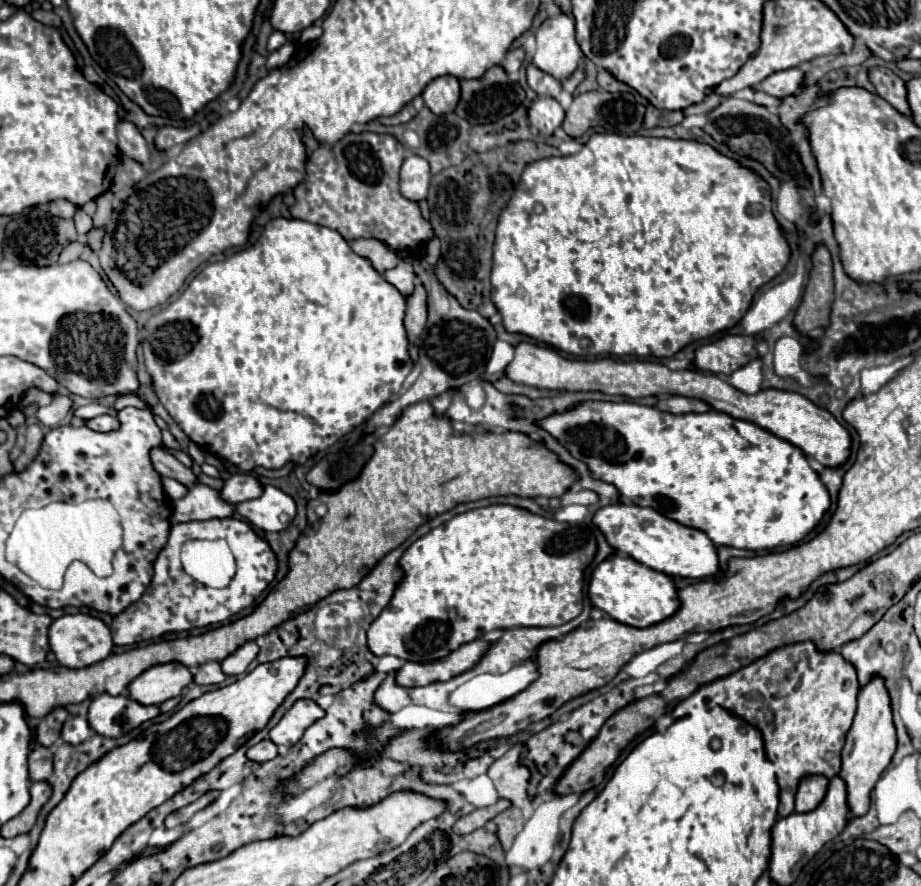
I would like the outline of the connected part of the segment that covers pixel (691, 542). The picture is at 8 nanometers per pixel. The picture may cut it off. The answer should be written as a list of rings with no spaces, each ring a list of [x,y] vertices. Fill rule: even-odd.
[[[624,503],[606,505],[596,511],[594,525],[598,525],[602,529],[608,543],[616,551],[628,553],[628,557],[632,557],[634,561],[638,561],[654,571],[660,571],[664,575],[706,579],[706,577],[714,577],[720,571],[716,547],[704,531],[680,525],[680,523],[660,515],[654,509],[638,507],[638,505],[624,505]]]

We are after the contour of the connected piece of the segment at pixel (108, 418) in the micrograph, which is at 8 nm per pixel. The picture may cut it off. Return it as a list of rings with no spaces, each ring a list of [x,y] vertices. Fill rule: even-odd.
[[[98,415],[98,417],[86,419],[86,423],[84,423],[84,425],[86,425],[86,427],[90,427],[90,429],[94,429],[94,431],[102,431],[102,433],[106,433],[106,431],[116,429],[118,419],[116,419],[116,417],[112,417],[112,415]]]

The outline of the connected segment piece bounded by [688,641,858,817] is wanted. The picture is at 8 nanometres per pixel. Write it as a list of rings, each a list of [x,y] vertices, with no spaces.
[[[810,641],[786,645],[720,678],[713,690],[701,690],[698,695],[702,701],[690,697],[690,709],[694,705],[706,705],[706,709],[720,706],[762,733],[764,753],[772,763],[780,795],[788,795],[788,801],[780,801],[778,805],[778,817],[794,813],[794,795],[802,777],[824,775],[832,779],[838,775],[840,751],[856,713],[858,695],[856,671],[840,657],[838,649],[820,653]]]

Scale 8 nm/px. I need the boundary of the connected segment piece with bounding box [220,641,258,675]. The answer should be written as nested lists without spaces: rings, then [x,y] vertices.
[[[248,641],[234,655],[226,657],[220,663],[222,665],[222,671],[226,675],[242,675],[248,669],[248,665],[256,659],[256,655],[258,655],[258,645],[254,641]]]

